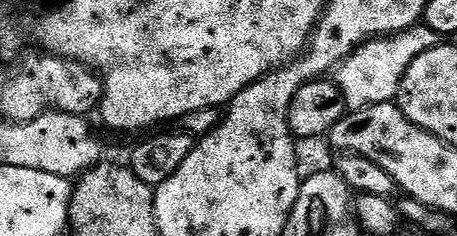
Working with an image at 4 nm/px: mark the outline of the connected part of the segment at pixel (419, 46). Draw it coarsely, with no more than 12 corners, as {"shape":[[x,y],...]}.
{"shape":[[425,26],[380,36],[342,61],[347,109],[391,103],[408,66],[440,38]]}

